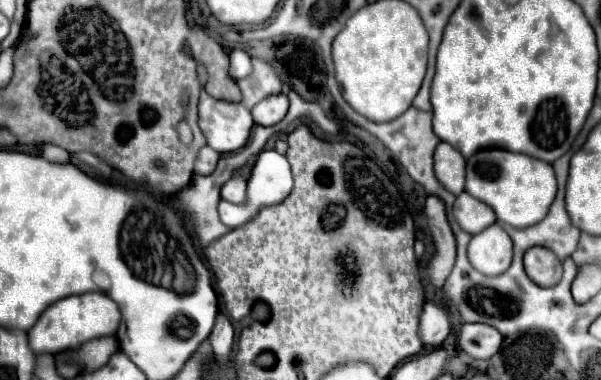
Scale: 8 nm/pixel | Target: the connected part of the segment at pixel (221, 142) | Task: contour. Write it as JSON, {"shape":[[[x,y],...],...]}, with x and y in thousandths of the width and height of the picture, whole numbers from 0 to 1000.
{"shape":[[[336,247],[329,274],[329,326],[343,379],[366,405],[379,405],[409,379],[423,316],[416,289],[403,274],[369,268]]]}

